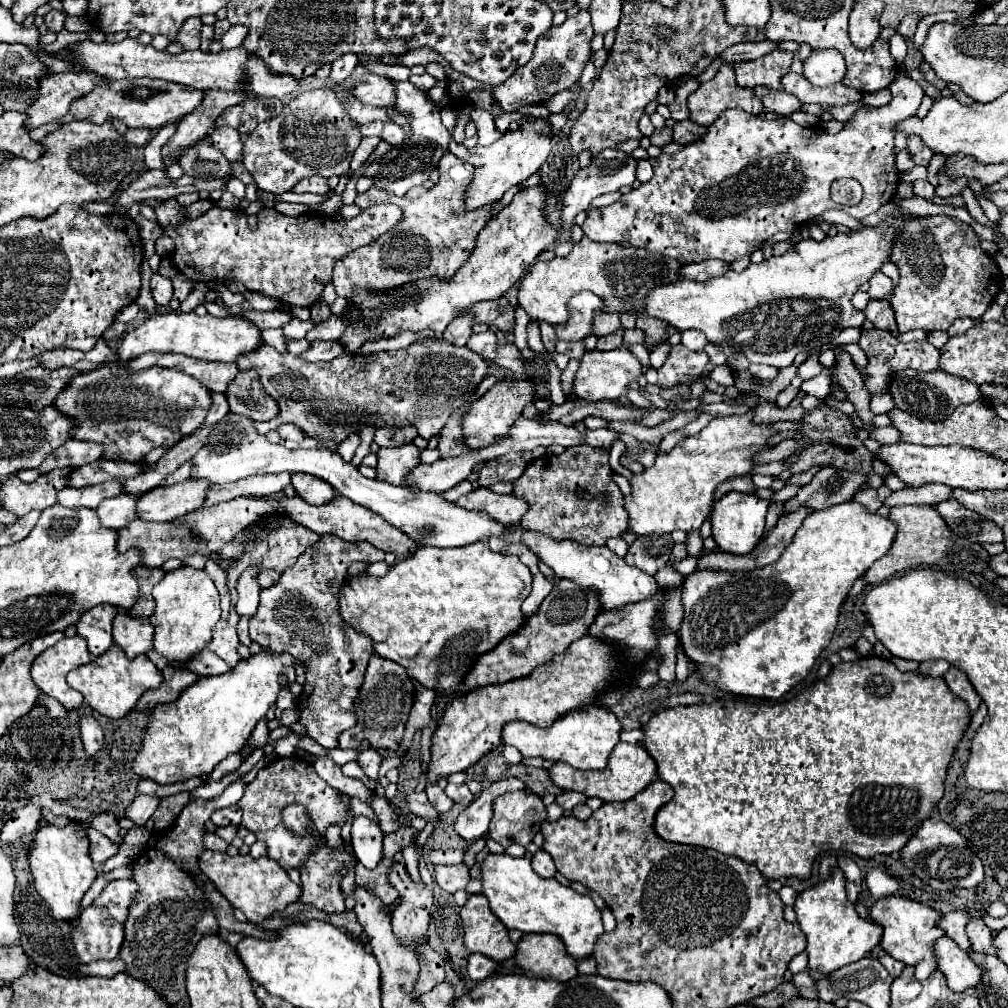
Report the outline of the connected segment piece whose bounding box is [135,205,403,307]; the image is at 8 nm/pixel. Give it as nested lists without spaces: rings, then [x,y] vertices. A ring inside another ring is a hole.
[[[373,205],[361,211],[357,217],[349,221],[335,221],[327,215],[299,215],[287,217],[281,215],[275,207],[263,207],[257,213],[257,229],[251,229],[247,223],[247,215],[241,209],[219,209],[213,207],[197,219],[185,217],[179,227],[161,227],[143,215],[135,217],[139,225],[139,235],[145,241],[157,241],[159,237],[169,237],[175,243],[173,261],[177,269],[195,283],[227,283],[241,281],[249,291],[259,291],[267,297],[279,299],[279,302],[297,307],[311,307],[315,301],[323,297],[323,287],[331,281],[333,267],[339,259],[343,259],[353,249],[367,245],[393,229],[403,219],[403,211],[397,205]]]

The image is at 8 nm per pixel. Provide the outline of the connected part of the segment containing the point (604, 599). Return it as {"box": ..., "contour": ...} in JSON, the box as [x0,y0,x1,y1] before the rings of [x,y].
{"box":[505,527,657,609],"contour":[[[517,527],[517,531],[505,539],[507,541],[523,541],[525,545],[529,545],[535,551],[535,555],[555,571],[557,577],[571,579],[583,587],[597,587],[603,609],[623,607],[625,603],[635,603],[635,601],[647,599],[647,597],[655,595],[655,591],[657,591],[655,577],[651,577],[635,567],[627,567],[627,563],[607,547],[583,547],[583,545],[577,545],[575,541],[557,543],[551,537],[545,537],[535,531],[527,531],[523,527]]]}

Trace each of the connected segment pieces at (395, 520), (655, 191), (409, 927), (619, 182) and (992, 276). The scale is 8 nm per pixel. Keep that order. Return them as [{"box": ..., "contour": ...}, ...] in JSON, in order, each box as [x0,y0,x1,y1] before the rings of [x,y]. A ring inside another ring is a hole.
[{"box":[191,415,507,547],"contour":[[[229,415],[225,423],[211,433],[207,447],[203,447],[193,457],[193,471],[191,477],[195,479],[209,479],[211,483],[223,485],[237,479],[245,479],[251,475],[263,475],[263,473],[309,473],[315,477],[323,477],[327,483],[333,485],[341,495],[349,497],[353,503],[363,505],[375,513],[379,513],[383,519],[387,519],[393,527],[405,531],[415,543],[419,545],[433,545],[433,547],[463,547],[475,541],[489,539],[491,535],[501,537],[507,527],[491,521],[485,513],[465,511],[453,503],[443,501],[437,493],[423,493],[413,491],[407,487],[391,485],[379,479],[365,479],[351,463],[343,461],[339,453],[331,453],[329,449],[285,449],[283,445],[269,443],[263,435],[259,435],[253,429],[253,423],[249,419]]]},{"box":[583,75,925,263],"contour":[[[901,75],[889,89],[893,99],[887,105],[857,109],[837,135],[829,135],[825,129],[817,127],[801,127],[791,119],[765,121],[743,109],[727,109],[709,127],[703,141],[685,145],[679,153],[661,153],[659,157],[651,157],[649,161],[655,171],[651,181],[623,193],[621,199],[609,207],[589,207],[583,231],[597,243],[643,247],[681,263],[699,263],[705,259],[737,261],[745,253],[759,249],[773,233],[795,231],[827,209],[843,209],[853,219],[863,219],[895,199],[901,177],[895,167],[895,129],[901,121],[917,113],[925,95],[913,79]],[[841,177],[857,179],[863,185],[863,199],[859,205],[845,207],[831,201],[829,187]]]},{"box":[391,853,433,957],"contour":[[[401,853],[395,855],[395,871],[391,873],[391,885],[399,891],[403,903],[393,911],[391,925],[393,933],[401,941],[403,947],[411,949],[417,957],[421,957],[421,947],[427,943],[427,927],[429,927],[429,911],[433,905],[433,891],[423,883],[413,883]]]},{"box":[563,149,637,229],"contour":[[[605,149],[603,153],[599,153],[599,157],[593,157],[591,165],[587,169],[581,169],[575,175],[567,193],[563,195],[563,229],[569,229],[575,215],[579,211],[585,211],[595,197],[611,193],[611,191],[619,191],[621,187],[631,185],[635,181],[635,169],[637,169],[637,159],[633,159],[631,155],[627,155],[623,151]]]},{"box":[889,215,1003,333],"contour":[[[931,215],[923,225],[907,225],[893,263],[901,271],[899,285],[889,297],[899,333],[911,329],[947,331],[959,317],[979,319],[1003,287],[1003,275],[995,259],[979,247],[975,231],[945,215]]]}]

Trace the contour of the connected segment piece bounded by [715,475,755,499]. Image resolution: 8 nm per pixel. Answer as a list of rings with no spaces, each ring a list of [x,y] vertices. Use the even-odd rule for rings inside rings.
[[[741,475],[741,477],[731,477],[727,481],[723,481],[723,485],[719,485],[719,489],[715,491],[715,499],[723,497],[729,491],[741,491],[741,493],[755,493],[755,485],[751,481],[751,475]]]

